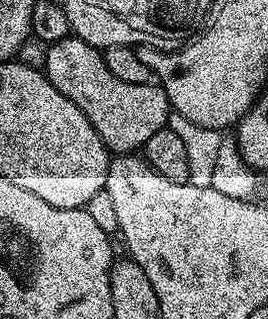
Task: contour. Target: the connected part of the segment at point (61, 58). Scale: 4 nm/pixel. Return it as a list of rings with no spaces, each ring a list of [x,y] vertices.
[[[70,34],[67,39],[50,44],[43,71],[63,98],[79,106],[110,153],[133,154],[144,149],[147,138],[169,123],[169,99],[160,83],[119,82],[119,78],[107,70],[104,55],[78,36]]]

